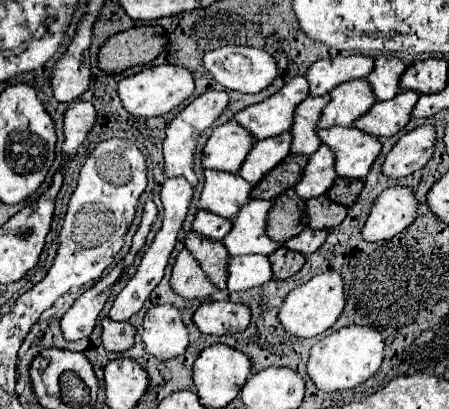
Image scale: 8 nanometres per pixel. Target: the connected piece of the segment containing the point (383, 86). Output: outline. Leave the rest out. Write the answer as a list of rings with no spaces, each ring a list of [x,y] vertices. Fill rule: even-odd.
[[[378,56],[374,70],[368,74],[368,82],[376,94],[376,100],[390,100],[400,92],[400,76],[406,64],[396,56]]]

